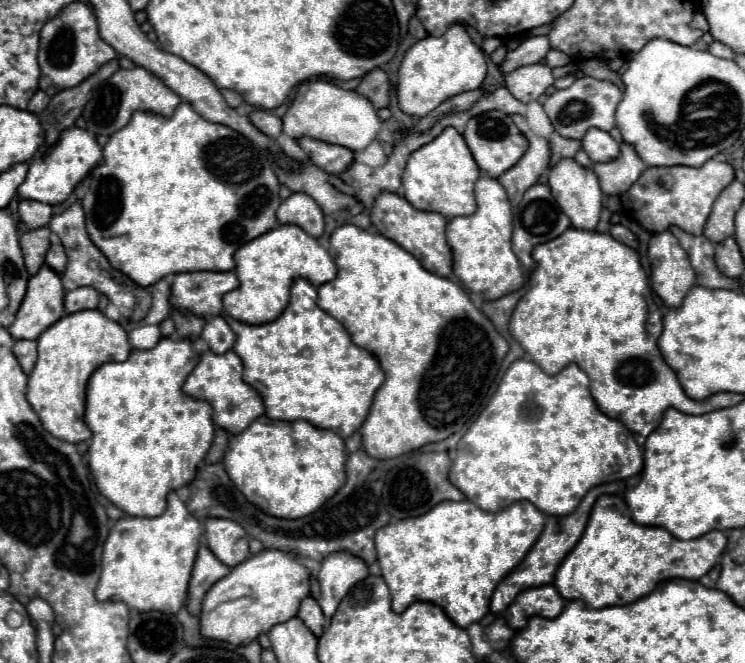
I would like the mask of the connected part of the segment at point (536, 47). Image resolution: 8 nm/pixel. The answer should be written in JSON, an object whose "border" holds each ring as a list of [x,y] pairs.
{"border":[[[530,37],[526,39],[518,49],[510,51],[506,55],[506,61],[500,65],[502,73],[508,73],[520,65],[532,65],[532,63],[540,63],[546,53],[550,51],[550,41],[548,37]]]}

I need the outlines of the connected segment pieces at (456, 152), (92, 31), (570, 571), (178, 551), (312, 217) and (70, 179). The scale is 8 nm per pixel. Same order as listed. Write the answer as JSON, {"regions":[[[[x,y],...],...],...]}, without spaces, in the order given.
{"regions":[[[[446,127],[436,139],[416,149],[406,163],[402,175],[404,197],[414,209],[420,211],[434,211],[444,215],[446,219],[466,217],[476,211],[474,201],[474,183],[480,177],[480,169],[464,141],[464,137],[454,129]]],[[[74,1],[72,5],[64,7],[60,15],[48,21],[40,31],[40,51],[38,51],[38,63],[42,69],[40,89],[52,97],[60,89],[70,89],[86,81],[90,75],[94,75],[102,65],[110,63],[112,59],[116,59],[116,51],[100,39],[92,9],[80,1]]],[[[600,495],[582,539],[556,571],[554,587],[564,599],[578,599],[592,609],[628,605],[652,593],[660,581],[672,577],[698,581],[716,565],[724,549],[726,535],[722,531],[710,531],[698,539],[682,541],[662,527],[634,523],[620,495]]],[[[176,493],[168,495],[168,507],[160,517],[122,517],[114,523],[102,555],[102,575],[96,587],[98,601],[124,601],[140,613],[162,611],[176,615],[188,597],[192,565],[200,545],[202,525],[190,515]]],[[[292,193],[286,201],[280,203],[276,217],[280,223],[300,225],[312,237],[320,237],[324,233],[322,209],[306,193]]],[[[72,127],[66,129],[64,133],[60,133],[58,143],[50,149],[50,153],[46,153],[42,159],[40,155],[32,159],[26,181],[18,187],[18,193],[22,199],[32,199],[32,201],[40,201],[40,203],[48,203],[48,205],[58,205],[62,201],[66,201],[70,197],[70,193],[74,191],[74,187],[94,169],[102,163],[102,147],[98,145],[98,141],[80,127]]]]}

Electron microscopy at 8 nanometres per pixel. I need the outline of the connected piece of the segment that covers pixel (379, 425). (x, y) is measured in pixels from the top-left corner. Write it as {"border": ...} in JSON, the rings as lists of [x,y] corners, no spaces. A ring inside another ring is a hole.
{"border":[[[342,225],[332,233],[328,253],[338,267],[338,275],[318,287],[316,303],[346,327],[358,347],[378,359],[386,375],[360,427],[364,451],[376,459],[394,459],[460,431],[468,421],[466,411],[472,411],[480,395],[490,389],[508,351],[506,339],[494,329],[492,321],[474,307],[468,293],[456,289],[452,279],[426,271],[408,251],[378,233],[356,229],[356,225]]]}

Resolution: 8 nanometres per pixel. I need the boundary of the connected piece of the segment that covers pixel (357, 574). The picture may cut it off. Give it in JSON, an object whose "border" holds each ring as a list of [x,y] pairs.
{"border":[[[348,551],[330,553],[322,561],[322,569],[318,573],[320,583],[320,607],[326,617],[332,617],[342,597],[362,579],[370,575],[368,563]]]}

